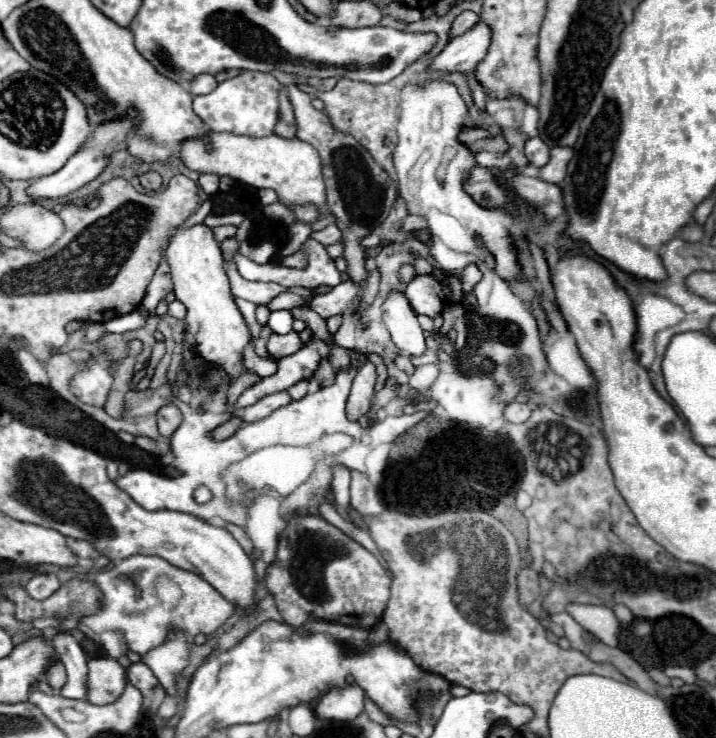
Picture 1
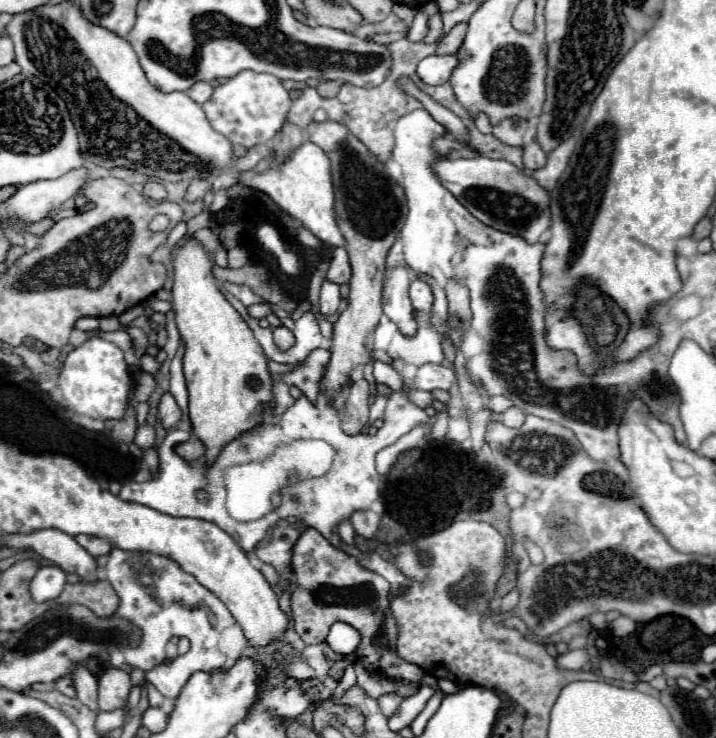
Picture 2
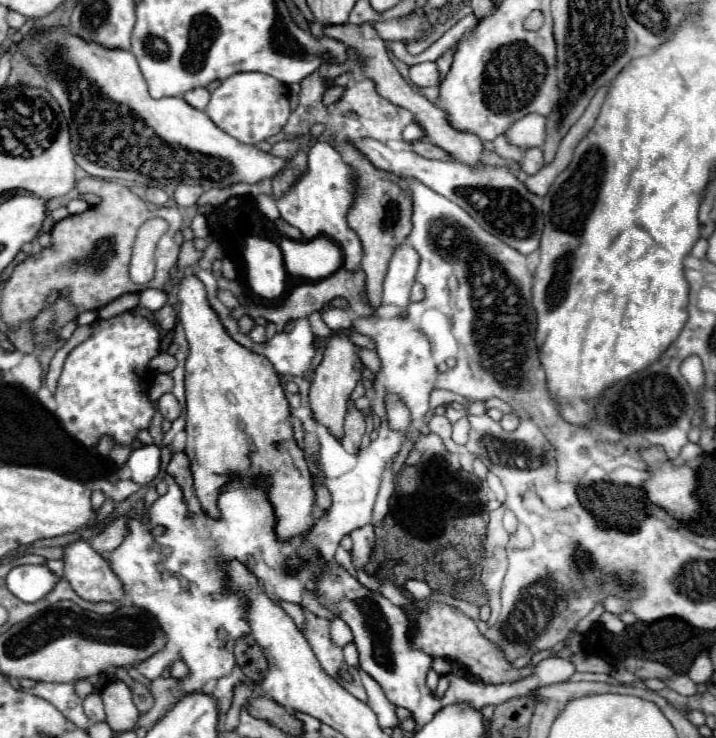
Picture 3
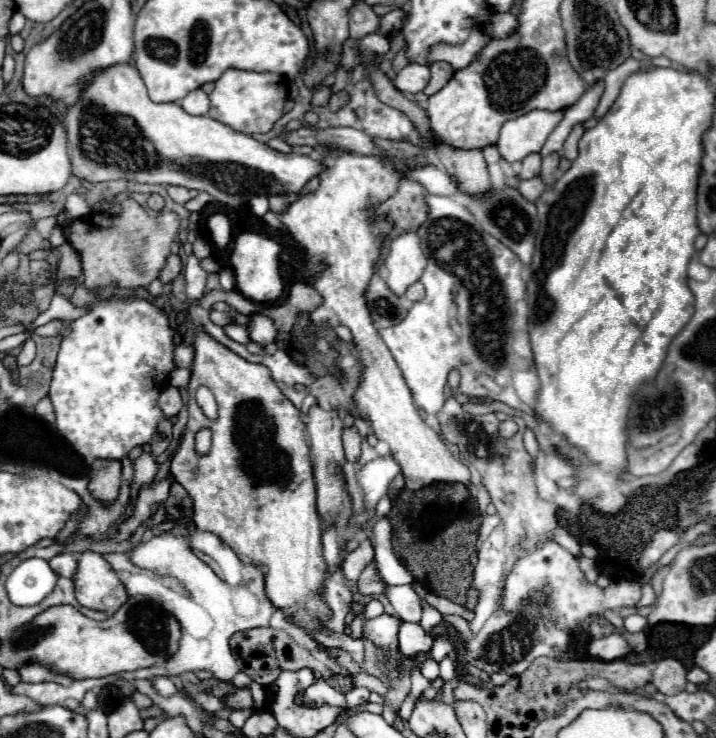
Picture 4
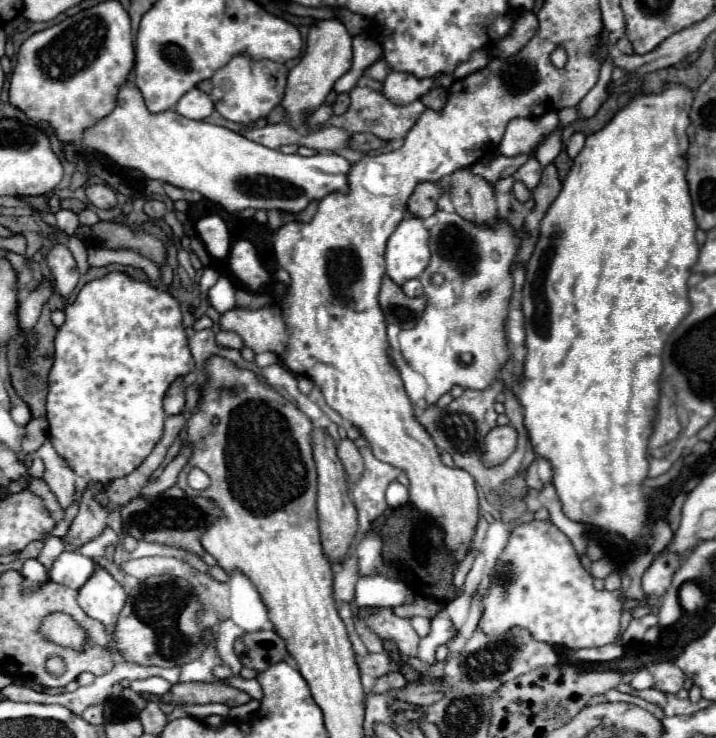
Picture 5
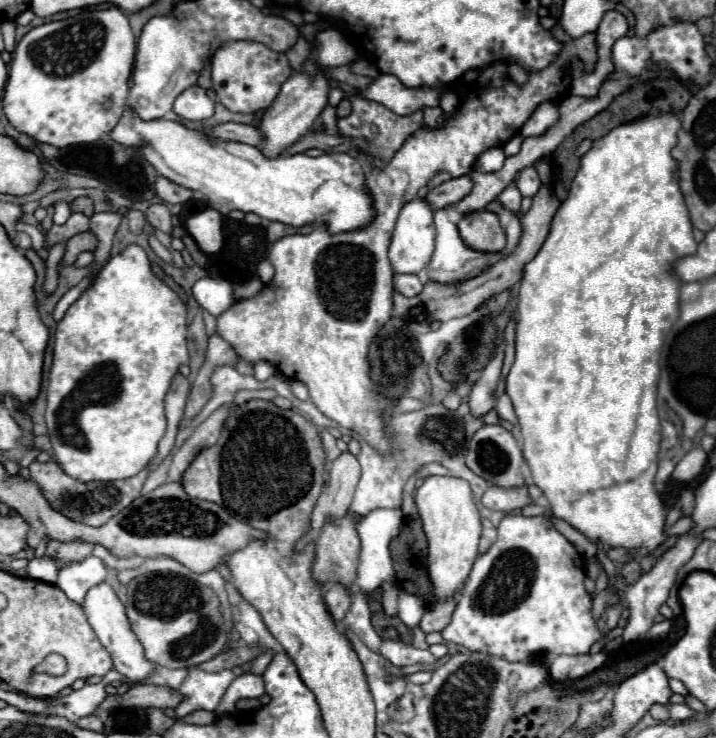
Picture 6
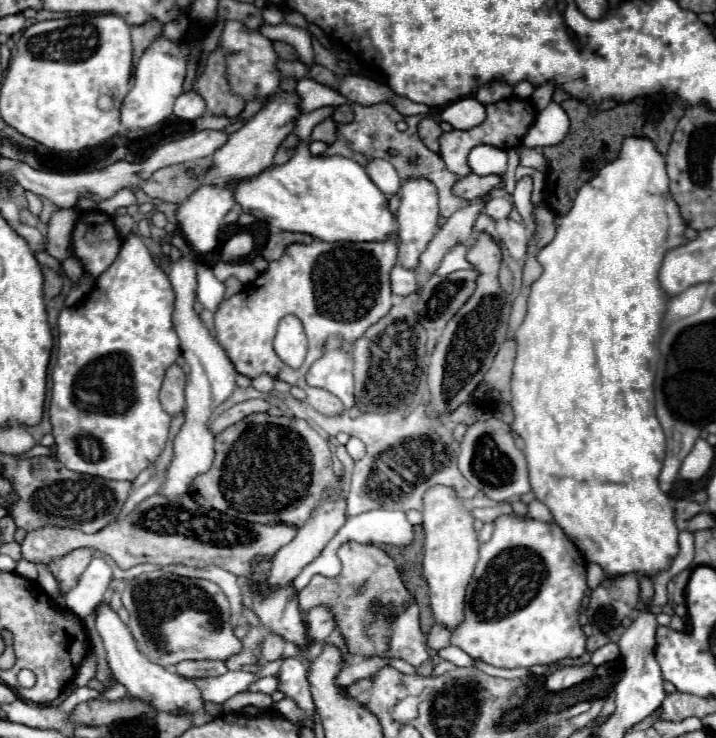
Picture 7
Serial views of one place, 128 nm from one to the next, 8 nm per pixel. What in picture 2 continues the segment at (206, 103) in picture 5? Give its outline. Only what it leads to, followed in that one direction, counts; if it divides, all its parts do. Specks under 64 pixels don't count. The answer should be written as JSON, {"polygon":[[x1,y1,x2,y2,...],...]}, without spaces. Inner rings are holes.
{"polygon":[[196,82,192,88,186,90,186,94,198,104,204,104,212,96,212,92,214,92,214,88,208,82]]}

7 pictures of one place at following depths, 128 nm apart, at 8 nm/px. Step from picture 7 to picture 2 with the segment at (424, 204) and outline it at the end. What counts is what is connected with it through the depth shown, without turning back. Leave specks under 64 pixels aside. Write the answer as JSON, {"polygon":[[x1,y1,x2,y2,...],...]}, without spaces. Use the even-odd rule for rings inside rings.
{"polygon":[[396,266,386,272,384,280,384,292,382,292,382,306,384,314,400,328,402,334,414,334,416,332,416,318,414,308,408,298,412,276,406,266]]}

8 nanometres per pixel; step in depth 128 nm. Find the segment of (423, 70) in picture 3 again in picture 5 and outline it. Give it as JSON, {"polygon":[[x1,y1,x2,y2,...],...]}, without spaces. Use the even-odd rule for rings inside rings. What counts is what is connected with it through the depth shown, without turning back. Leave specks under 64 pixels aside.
{"polygon":[[390,72,384,80,382,86,382,94,396,106,404,106,410,104,414,100,420,100,424,94,428,94,432,88,442,86,442,88,450,88,450,84,454,82,452,76,438,76,438,78,414,78,410,74,404,72]]}

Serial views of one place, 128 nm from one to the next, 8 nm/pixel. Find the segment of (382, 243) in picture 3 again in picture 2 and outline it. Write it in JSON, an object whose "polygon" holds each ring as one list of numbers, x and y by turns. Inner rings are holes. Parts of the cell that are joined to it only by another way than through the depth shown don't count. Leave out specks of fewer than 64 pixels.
{"polygon":[[330,120,322,124,312,122,308,126,308,140,318,144,332,162,336,222,348,242,346,250,352,264,348,308,340,314,334,324,334,334,330,340,330,360,320,380,320,394,326,398,328,404,336,404,342,386,352,380,354,368,364,366,372,360,374,328,378,326,378,320,382,316,382,284,386,272,386,256,404,226,408,204,404,190,392,178,388,178,384,164,342,124]]}

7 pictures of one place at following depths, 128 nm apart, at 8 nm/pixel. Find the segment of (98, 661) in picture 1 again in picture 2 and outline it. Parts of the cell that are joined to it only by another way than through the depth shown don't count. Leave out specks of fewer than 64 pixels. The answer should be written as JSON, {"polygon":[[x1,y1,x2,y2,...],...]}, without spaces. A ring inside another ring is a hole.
{"polygon":[[110,668,98,680,98,706,102,712,124,710,132,690,130,676,122,670]]}

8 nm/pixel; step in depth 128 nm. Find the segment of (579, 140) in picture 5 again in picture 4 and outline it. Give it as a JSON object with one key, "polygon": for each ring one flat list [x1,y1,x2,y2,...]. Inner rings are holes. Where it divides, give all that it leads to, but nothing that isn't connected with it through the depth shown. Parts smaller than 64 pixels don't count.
{"polygon":[[576,124,576,126,572,128,572,132,570,132,570,136,566,138,564,148,562,148,562,154,564,154,566,158,574,160,574,158,578,156,578,140,580,140,580,136,582,136,582,134,584,134,582,124]]}

